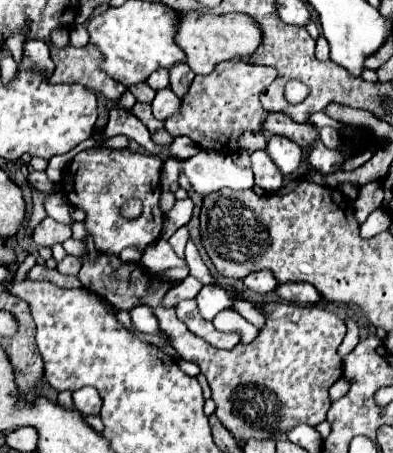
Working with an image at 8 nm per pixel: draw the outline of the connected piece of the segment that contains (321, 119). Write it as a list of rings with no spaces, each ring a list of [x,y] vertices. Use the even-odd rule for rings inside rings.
[[[319,111],[319,113],[313,113],[311,117],[309,117],[309,121],[317,127],[317,129],[321,129],[321,127],[333,127],[333,129],[337,129],[337,127],[343,127],[341,123],[337,123],[337,121],[333,121],[331,117],[327,117],[323,111]]]

